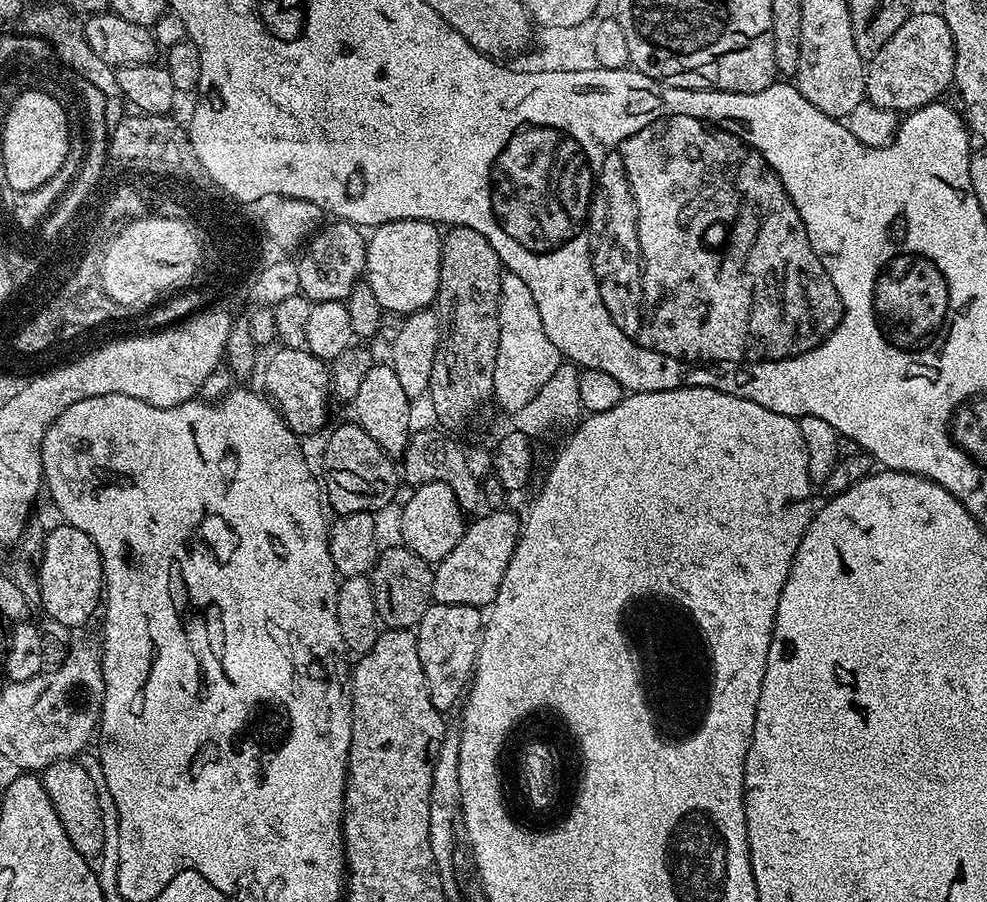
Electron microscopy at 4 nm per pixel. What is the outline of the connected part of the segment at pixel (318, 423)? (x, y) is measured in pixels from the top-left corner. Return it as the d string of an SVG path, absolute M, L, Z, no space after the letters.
M280 346L277 349L264 368L263 391L280 411L290 430L301 438L307 438L326 422L326 398L329 399L331 395L329 367L325 361L309 352L307 347Z

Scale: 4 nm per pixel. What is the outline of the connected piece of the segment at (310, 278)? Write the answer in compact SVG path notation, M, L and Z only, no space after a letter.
M337 220L330 226L325 225L305 245L302 258L297 259L296 270L301 295L313 303L347 299L350 290L359 283L364 273L366 248L365 235L357 225Z

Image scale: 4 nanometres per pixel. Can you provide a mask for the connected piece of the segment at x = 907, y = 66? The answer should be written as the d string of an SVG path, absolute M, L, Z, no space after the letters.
M937 11L911 13L891 35L890 41L865 67L865 99L872 105L897 114L907 114L924 105L933 104L948 88L954 76L956 51L953 36L945 18Z

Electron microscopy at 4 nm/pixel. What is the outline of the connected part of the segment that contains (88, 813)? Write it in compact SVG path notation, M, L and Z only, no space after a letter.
M76 758L54 762L43 769L42 779L46 794L50 794L50 802L58 814L58 822L62 822L62 830L66 830L66 838L70 838L70 846L74 846L78 854L82 854L92 862L99 857L104 845L104 812L102 807L100 808L101 789L98 787L97 777L95 775L92 777L79 764L80 762Z

